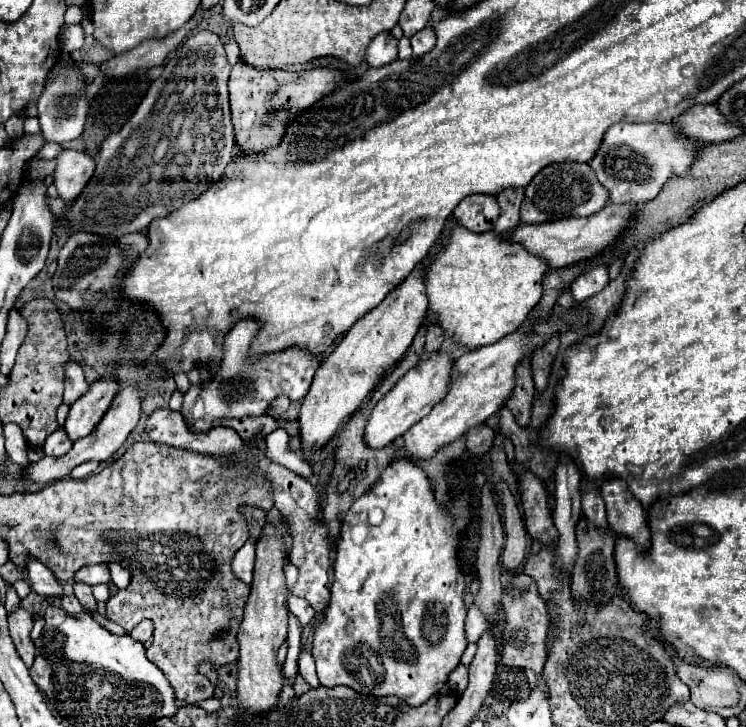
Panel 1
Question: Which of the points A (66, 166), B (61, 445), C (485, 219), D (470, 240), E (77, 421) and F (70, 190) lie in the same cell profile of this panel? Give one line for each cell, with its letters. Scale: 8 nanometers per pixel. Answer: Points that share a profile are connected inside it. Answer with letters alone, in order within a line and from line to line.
A F
B
C
D
E

